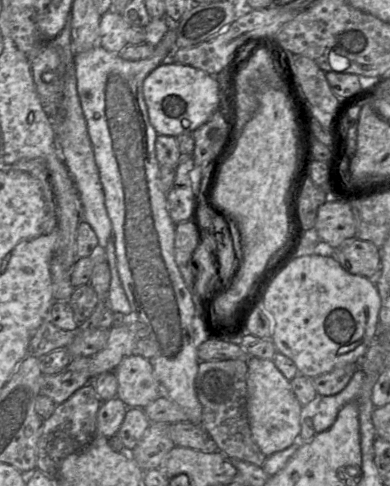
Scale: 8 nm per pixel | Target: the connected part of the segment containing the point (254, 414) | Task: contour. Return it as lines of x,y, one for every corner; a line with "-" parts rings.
249,357
247,366
247,414
251,434
261,452
269,457
298,442
302,405
290,381
277,369
273,360

